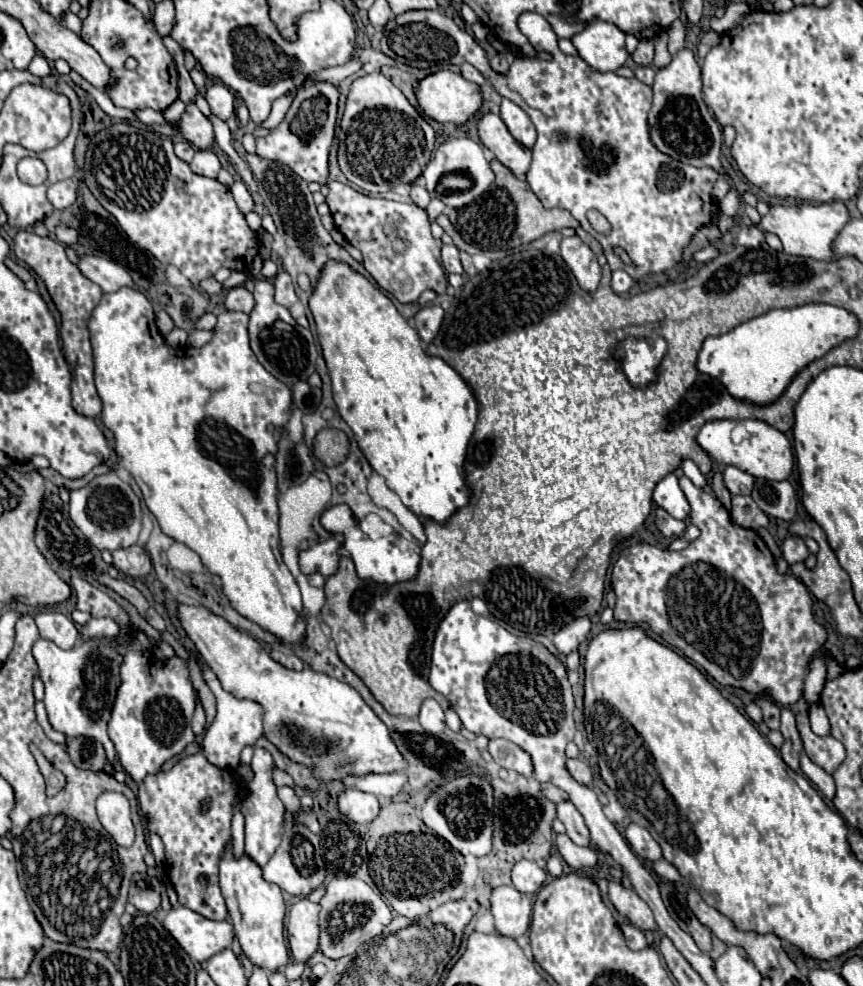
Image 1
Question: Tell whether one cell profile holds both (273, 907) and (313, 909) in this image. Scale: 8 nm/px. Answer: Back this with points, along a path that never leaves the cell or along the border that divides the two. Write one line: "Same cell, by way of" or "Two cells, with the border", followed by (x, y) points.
Two cells, with the border (288, 906), (285, 919), (285, 935), (288, 943), (288, 949), (291, 953), (291, 958)

